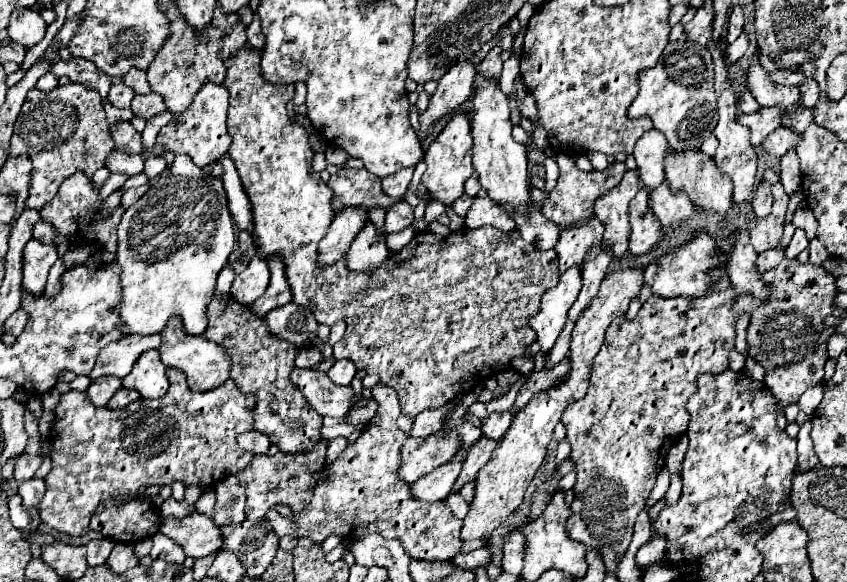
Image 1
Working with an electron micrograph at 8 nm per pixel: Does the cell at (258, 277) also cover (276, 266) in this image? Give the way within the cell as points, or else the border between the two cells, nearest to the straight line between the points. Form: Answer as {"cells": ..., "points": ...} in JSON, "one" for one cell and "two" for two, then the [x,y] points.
{"cells":"two","points":[[248,308],[260,296],[263,296],[264,292],[268,289],[271,272],[269,271],[267,261]]}

